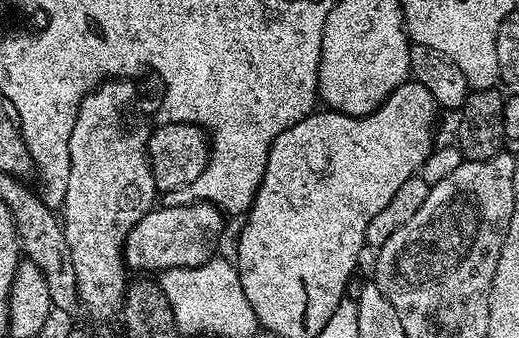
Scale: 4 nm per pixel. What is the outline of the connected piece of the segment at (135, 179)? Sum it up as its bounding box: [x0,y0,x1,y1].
[60,78,156,316]

